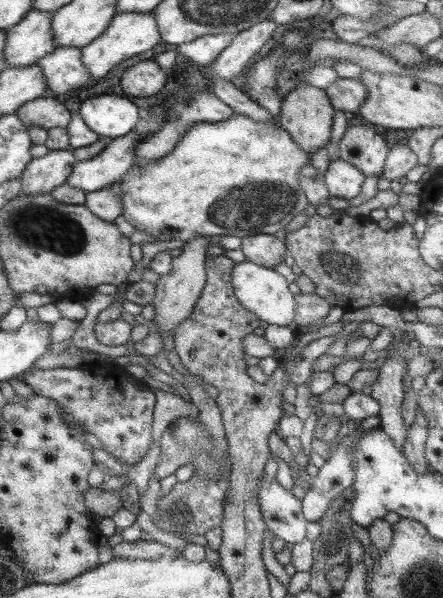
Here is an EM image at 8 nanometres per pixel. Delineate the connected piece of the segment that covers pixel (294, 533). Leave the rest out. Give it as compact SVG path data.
M262 477L262 486L258 490L258 501L261 502L262 517L274 538L285 543L300 544L306 537L306 520L302 516L302 504L292 496L274 478Z

